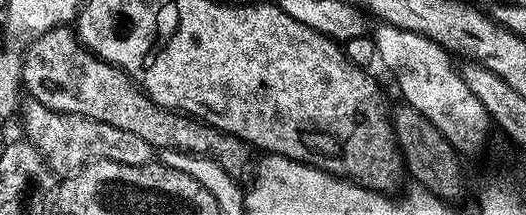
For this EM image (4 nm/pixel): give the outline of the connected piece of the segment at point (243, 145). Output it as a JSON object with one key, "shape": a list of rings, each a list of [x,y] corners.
{"shape":[[[68,25],[56,26],[38,34],[30,42],[33,43],[23,50],[21,81],[32,101],[61,114],[78,114],[103,124],[115,124],[115,128],[123,128],[123,132],[132,132],[134,136],[147,140],[147,144],[151,144],[157,152],[178,150],[215,160],[223,172],[238,180],[244,179],[248,170],[250,173],[249,161],[254,151],[248,142],[208,126],[199,118],[155,104],[124,70],[104,62],[88,50]]]}

